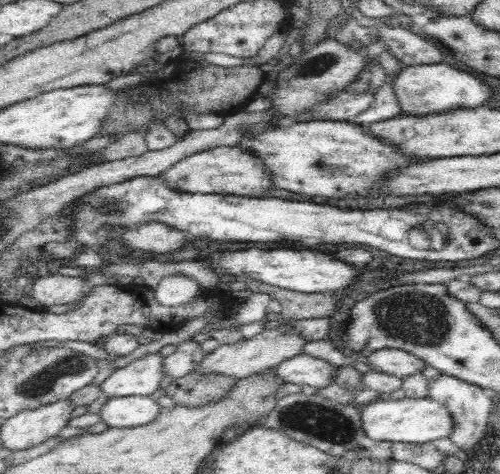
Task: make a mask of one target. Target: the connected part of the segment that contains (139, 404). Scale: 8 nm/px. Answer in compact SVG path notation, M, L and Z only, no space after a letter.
M128 395L107 399L98 413L109 428L127 428L147 426L161 411L162 407L150 395Z

